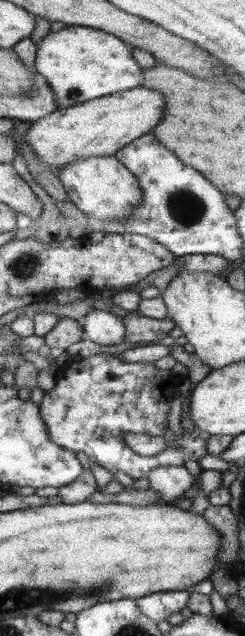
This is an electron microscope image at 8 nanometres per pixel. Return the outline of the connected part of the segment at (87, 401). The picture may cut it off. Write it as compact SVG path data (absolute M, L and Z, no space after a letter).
M109 352L95 354L57 368L56 387L50 393L45 393L42 403L40 403L43 417L47 421L50 442L78 453L84 461L92 461L104 466L114 477L118 471L122 471L134 480L147 478L150 471L157 467L179 466L184 464L186 460L198 461L208 455L206 441L208 441L209 435L198 431L198 429L192 432L183 430L178 436L178 440L175 436L178 447L166 447L166 450L156 456L142 457L128 448L124 442L126 433L164 437L165 432L170 430L168 413L171 401L178 394L177 386L182 377L170 370L158 369L154 362L124 362L117 355Z

